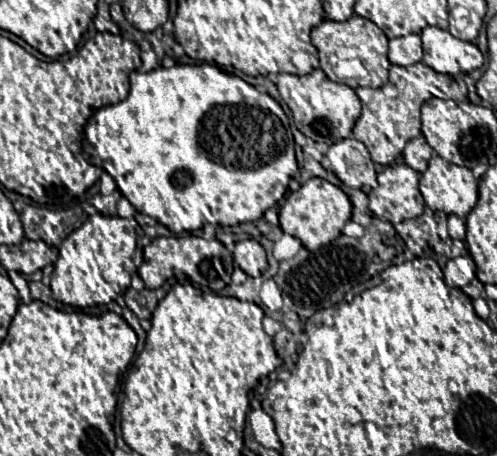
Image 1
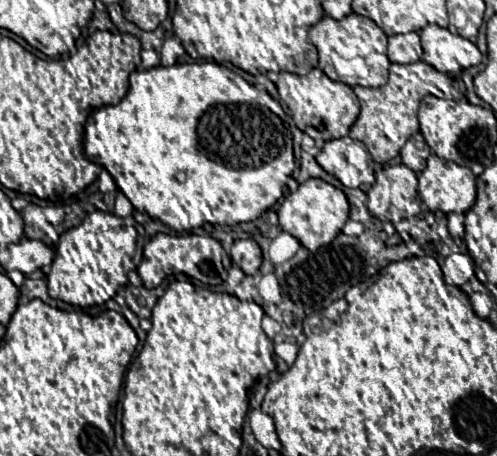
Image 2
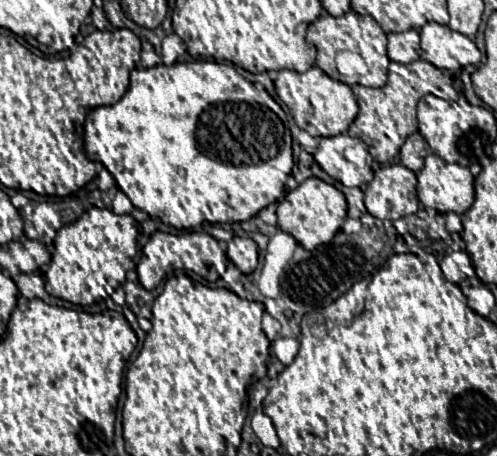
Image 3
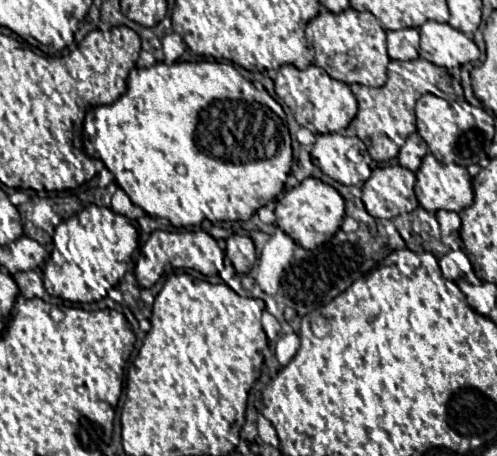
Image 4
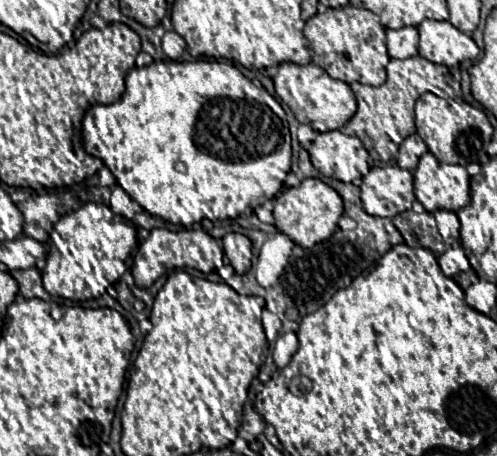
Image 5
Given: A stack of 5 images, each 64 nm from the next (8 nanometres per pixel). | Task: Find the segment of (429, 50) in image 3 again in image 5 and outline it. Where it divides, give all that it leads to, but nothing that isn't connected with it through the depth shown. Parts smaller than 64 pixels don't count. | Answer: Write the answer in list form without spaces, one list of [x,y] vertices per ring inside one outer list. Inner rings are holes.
[[[424,20],[418,26],[420,32],[420,56],[442,66],[458,66],[464,60],[476,60],[478,46],[462,30],[450,22]]]

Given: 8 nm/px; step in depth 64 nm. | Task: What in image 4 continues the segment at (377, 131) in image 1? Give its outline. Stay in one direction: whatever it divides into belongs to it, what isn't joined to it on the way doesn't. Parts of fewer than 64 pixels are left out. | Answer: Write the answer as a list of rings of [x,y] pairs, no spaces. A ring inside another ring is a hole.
[[[416,58],[410,62],[398,62],[390,60],[388,64],[388,82],[380,88],[370,88],[362,84],[352,84],[350,86],[356,100],[358,100],[358,114],[350,122],[350,126],[344,130],[346,136],[358,136],[372,160],[376,162],[386,162],[396,158],[398,150],[404,146],[406,138],[416,132],[416,116],[414,116],[414,104],[416,100],[430,92],[430,94],[444,94],[446,100],[456,100],[458,94],[454,90],[454,76],[450,70],[440,68],[428,60]]]

